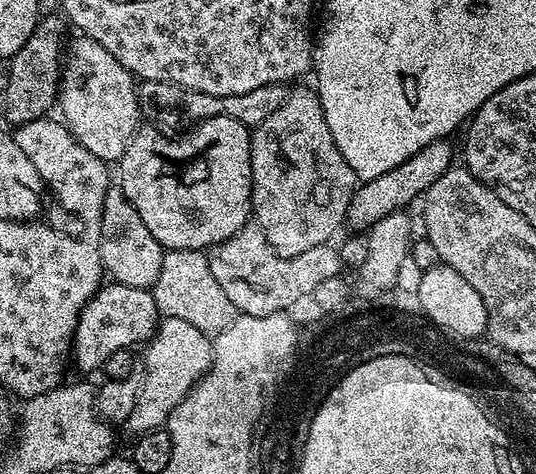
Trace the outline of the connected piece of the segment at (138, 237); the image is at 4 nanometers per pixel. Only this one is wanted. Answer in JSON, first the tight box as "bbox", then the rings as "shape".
{"bbox":[98,188,165,290],"shape":[[[109,188],[104,197],[104,204],[100,207],[98,215],[100,221],[100,246],[98,242],[98,253],[100,265],[105,275],[109,274],[112,282],[121,282],[123,286],[133,286],[139,290],[150,288],[158,278],[159,268],[162,264],[165,251],[156,240],[151,238],[142,224],[142,220],[127,201],[124,194],[118,188]]]}

